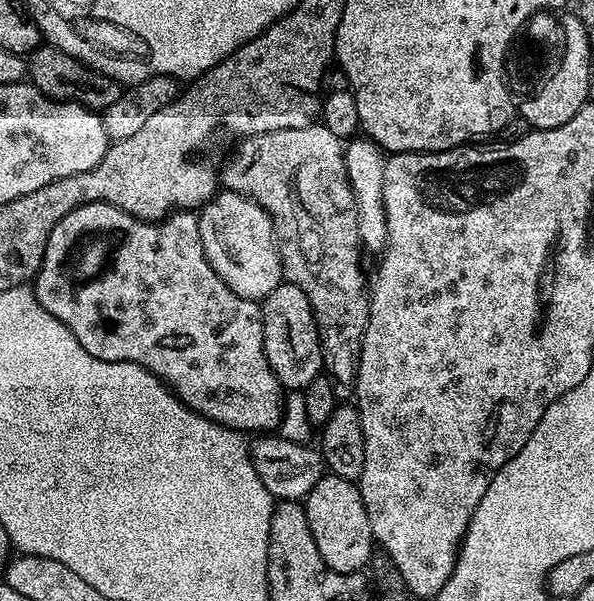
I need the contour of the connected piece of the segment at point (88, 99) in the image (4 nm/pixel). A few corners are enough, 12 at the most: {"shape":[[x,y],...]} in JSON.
{"shape":[[41,45],[27,78],[51,99],[102,113],[122,84],[71,50]]}

